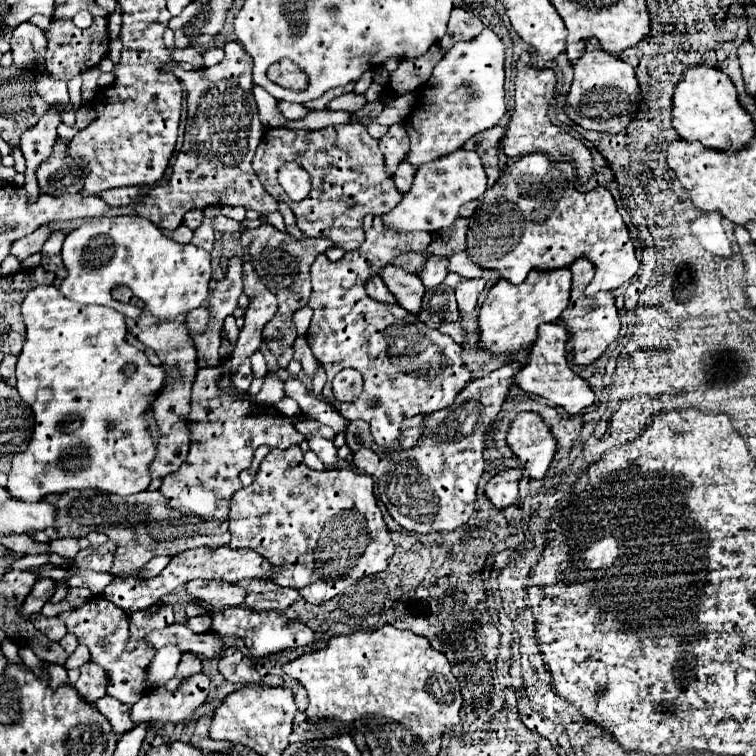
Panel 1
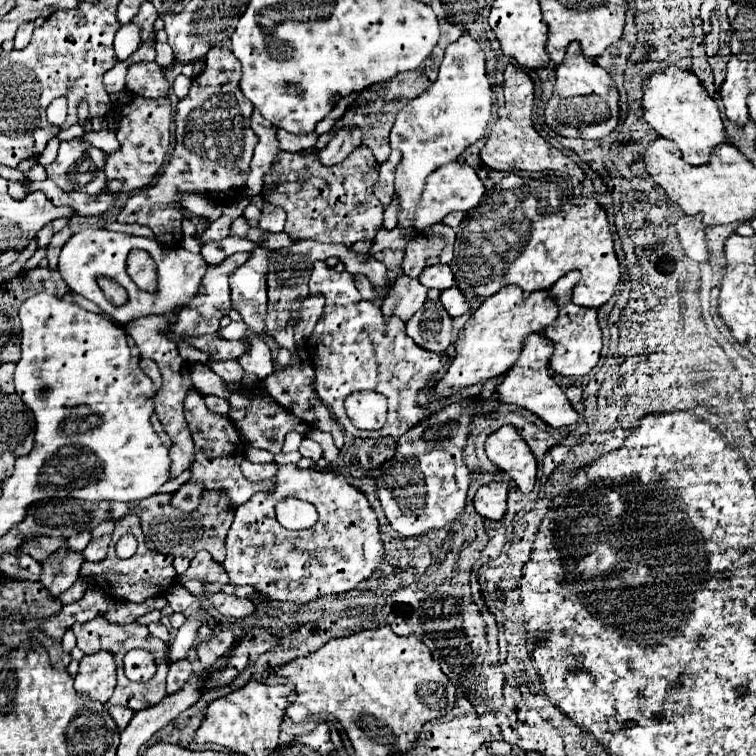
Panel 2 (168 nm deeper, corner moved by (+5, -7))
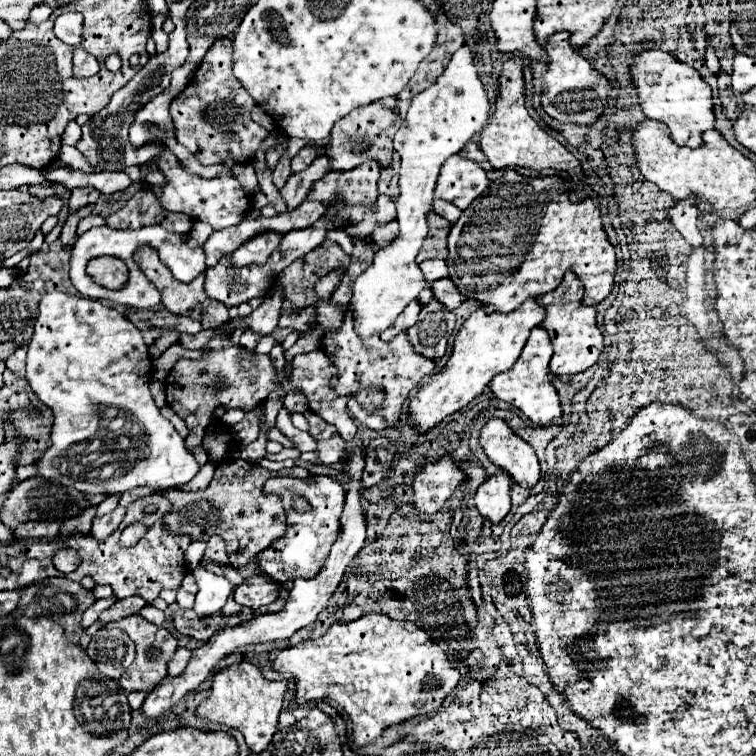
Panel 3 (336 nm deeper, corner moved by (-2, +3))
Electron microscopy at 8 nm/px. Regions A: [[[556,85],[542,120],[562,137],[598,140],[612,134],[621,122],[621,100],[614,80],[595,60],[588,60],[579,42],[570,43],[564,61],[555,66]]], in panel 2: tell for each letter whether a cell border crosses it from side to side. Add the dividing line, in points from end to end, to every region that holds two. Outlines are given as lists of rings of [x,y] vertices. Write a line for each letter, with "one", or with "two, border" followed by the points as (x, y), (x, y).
A: one

